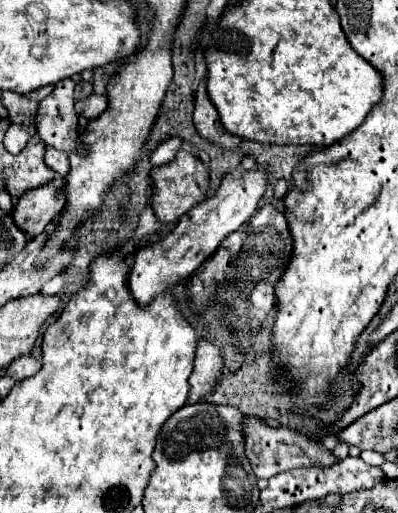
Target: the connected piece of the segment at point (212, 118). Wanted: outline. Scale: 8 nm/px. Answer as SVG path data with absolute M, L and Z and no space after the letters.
M206 80L200 82L198 92L196 92L196 108L194 108L194 126L198 130L198 134L202 138L206 138L208 142L224 148L224 150L238 150L242 144L242 138L232 136L230 132L224 130L224 126L220 124L218 112L214 108L214 104L210 102L208 94L206 94Z

